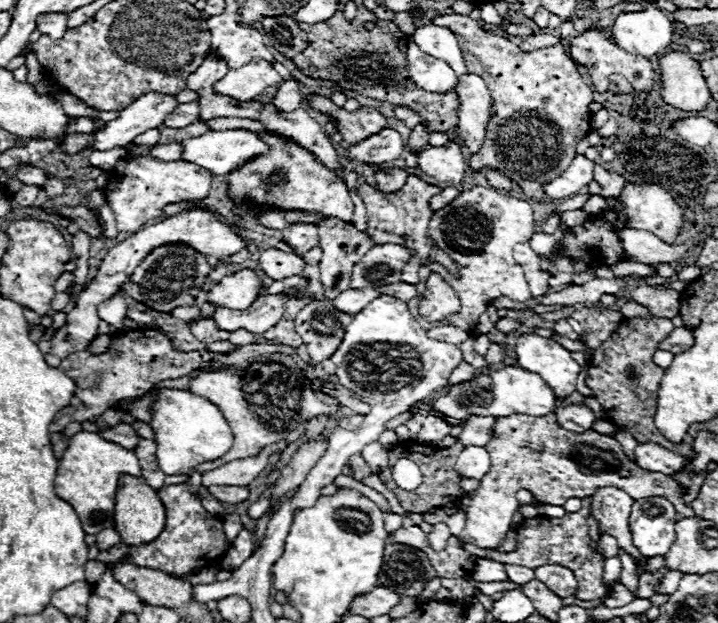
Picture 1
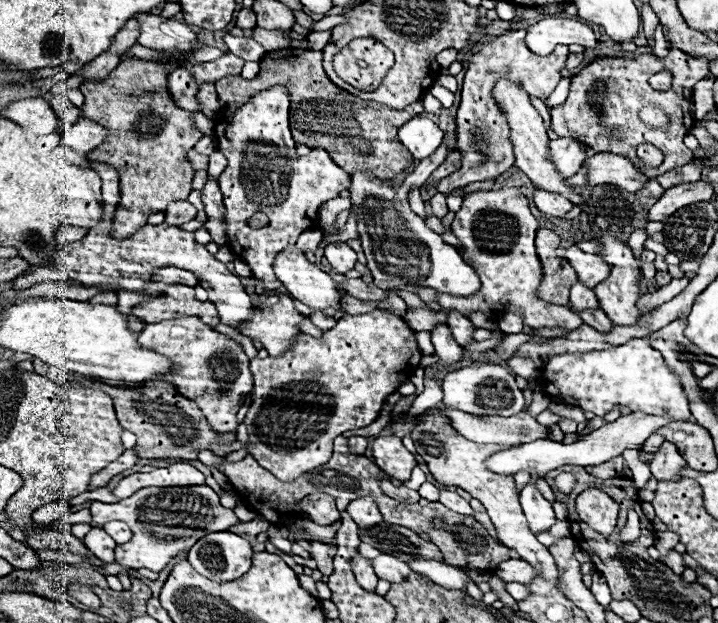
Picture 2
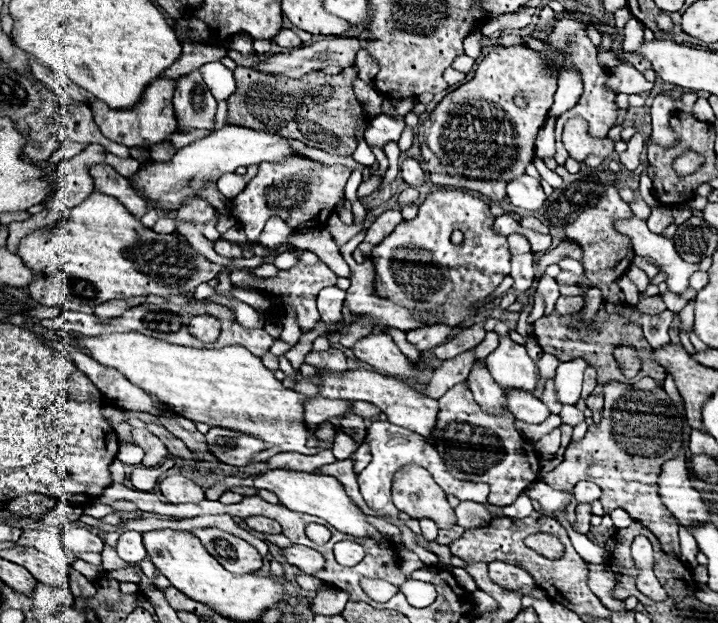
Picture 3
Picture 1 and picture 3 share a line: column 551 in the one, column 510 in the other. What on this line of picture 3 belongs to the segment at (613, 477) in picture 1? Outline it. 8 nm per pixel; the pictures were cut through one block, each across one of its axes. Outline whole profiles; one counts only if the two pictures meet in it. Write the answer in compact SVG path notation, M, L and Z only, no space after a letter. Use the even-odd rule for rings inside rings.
M464 382L452 386L440 400L438 400L438 418L436 418L436 428L432 430L432 446L438 450L440 458L444 460L446 468L454 474L454 476L462 476L468 482L484 482L490 486L490 494L488 494L488 502L496 504L496 506L508 506L512 504L540 474L540 456L534 448L534 444L530 444L528 440L524 440L520 436L520 432L514 426L514 416L510 412L502 412L502 414L488 414L484 412L484 408L480 408L476 404L476 400L472 398L472 392L466 388Z

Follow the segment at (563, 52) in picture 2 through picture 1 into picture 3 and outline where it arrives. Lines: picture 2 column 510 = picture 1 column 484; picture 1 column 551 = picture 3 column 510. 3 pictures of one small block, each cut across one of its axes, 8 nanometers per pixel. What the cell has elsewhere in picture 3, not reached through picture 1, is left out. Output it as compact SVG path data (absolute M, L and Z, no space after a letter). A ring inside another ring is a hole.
M522 44L508 46L508 48L504 48L504 46L494 48L476 66L474 78L470 82L462 84L458 90L450 92L432 110L430 118L424 120L422 126L418 128L420 152L426 162L428 172L430 172L430 180L438 186L470 190L470 192L488 196L492 202L502 202L506 198L508 180L522 176L526 172L526 166L534 158L536 132L540 130L540 126L554 102L554 92L556 92L556 76L552 72L552 68L546 66L540 52L526 48ZM518 92L526 92L526 98L528 98L526 108L518 108L514 104L514 96Z

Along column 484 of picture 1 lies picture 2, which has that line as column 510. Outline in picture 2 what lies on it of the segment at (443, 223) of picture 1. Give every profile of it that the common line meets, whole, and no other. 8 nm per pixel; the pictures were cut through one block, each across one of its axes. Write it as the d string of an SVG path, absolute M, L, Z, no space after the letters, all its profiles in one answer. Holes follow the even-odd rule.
M498 188L488 192L472 192L464 196L462 208L456 212L452 222L452 234L460 238L464 248L464 260L478 272L482 280L482 288L476 296L460 298L450 294L438 294L438 302L446 310L458 310L462 314L470 314L480 310L490 318L500 318L510 310L524 310L524 326L530 328L562 328L576 330L582 320L576 312L566 306L548 304L538 298L538 288L542 280L540 258L536 254L536 232L538 220L532 216L528 198L518 188Z

